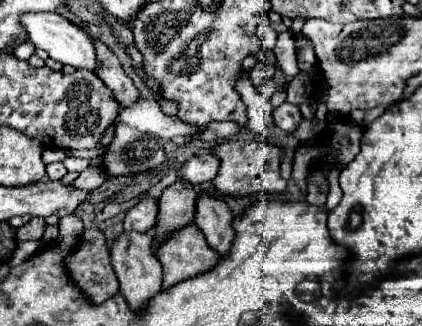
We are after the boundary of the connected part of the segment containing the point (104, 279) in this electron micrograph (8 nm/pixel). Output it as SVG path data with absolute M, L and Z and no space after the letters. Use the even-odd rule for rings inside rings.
M85 230L85 244L67 256L65 266L71 280L93 304L101 304L119 290L119 282L109 264L109 250L99 230Z

